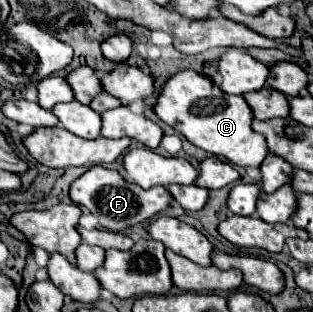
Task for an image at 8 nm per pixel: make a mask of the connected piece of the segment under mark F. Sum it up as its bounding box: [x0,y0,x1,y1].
[70,165,170,231]

